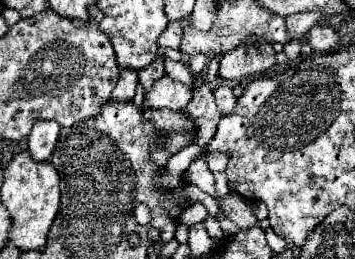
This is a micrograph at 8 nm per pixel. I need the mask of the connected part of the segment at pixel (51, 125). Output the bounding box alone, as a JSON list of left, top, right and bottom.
[29,121,59,161]

